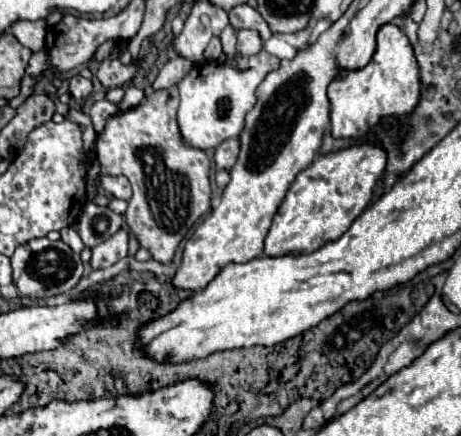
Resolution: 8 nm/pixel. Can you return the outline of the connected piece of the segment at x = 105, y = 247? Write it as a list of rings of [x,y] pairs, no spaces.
[[[120,229],[110,239],[106,239],[104,243],[100,243],[98,247],[92,249],[90,265],[92,265],[92,269],[104,269],[104,267],[110,267],[116,261],[124,259],[126,255],[128,255],[128,233],[124,229]]]

